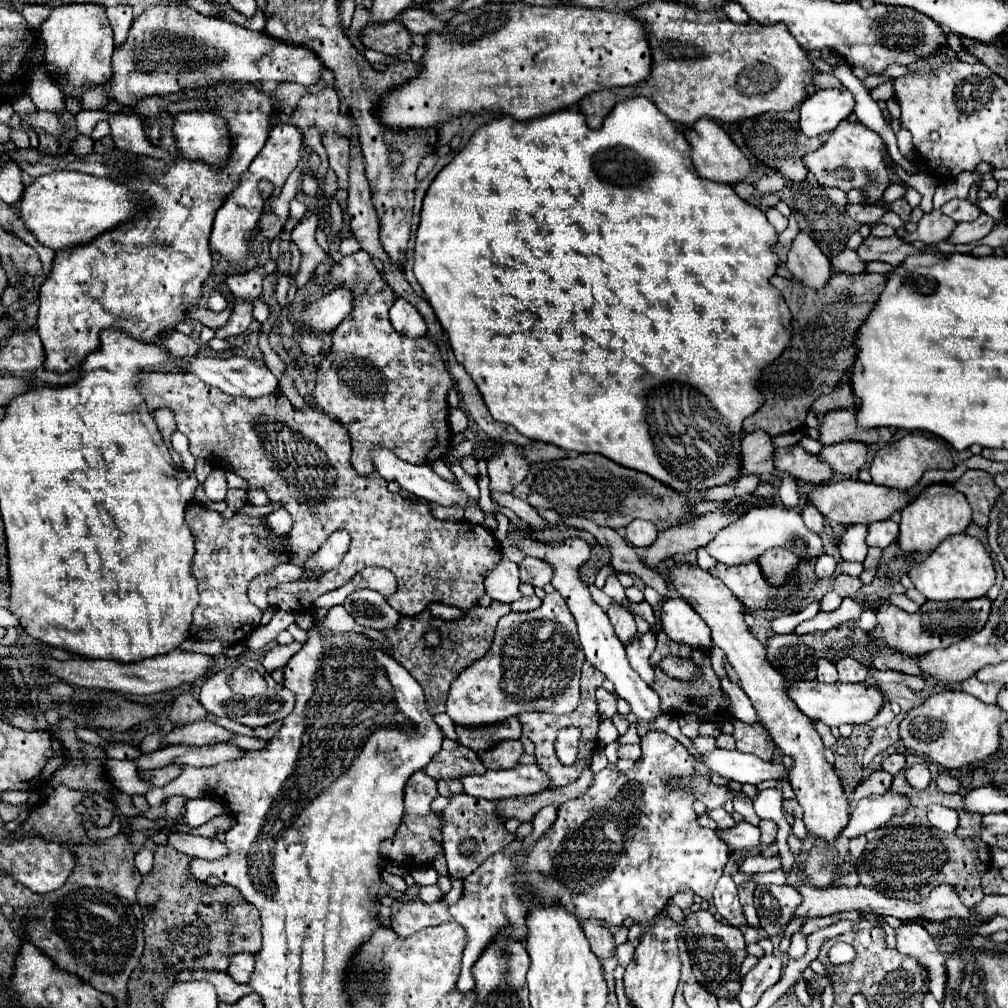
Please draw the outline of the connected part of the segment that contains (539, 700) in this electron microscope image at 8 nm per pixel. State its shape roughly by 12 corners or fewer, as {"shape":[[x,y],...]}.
{"shape":[[565,599],[499,619],[451,683],[447,715],[477,729],[571,713],[585,655]]}

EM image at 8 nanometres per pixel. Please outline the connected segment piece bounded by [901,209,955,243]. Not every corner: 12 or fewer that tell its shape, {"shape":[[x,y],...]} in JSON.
{"shape":[[939,209],[925,213],[915,231],[905,231],[905,243],[937,243],[955,227]]}

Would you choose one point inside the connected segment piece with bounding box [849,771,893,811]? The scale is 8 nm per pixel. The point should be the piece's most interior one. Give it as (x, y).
(879, 781)

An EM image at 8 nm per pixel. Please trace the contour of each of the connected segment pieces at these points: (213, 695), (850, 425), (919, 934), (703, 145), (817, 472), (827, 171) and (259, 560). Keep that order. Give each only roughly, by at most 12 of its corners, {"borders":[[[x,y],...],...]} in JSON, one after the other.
{"borders":[[[233,667],[211,673],[199,695],[209,713],[251,727],[285,719],[295,695],[275,683],[267,681],[263,697],[243,697],[227,685]],[[855,409],[825,413],[819,441],[889,443],[891,429],[859,429]],[[915,923],[897,929],[897,949],[929,973],[929,991],[945,1001],[945,963],[937,941]],[[701,117],[683,135],[701,177],[735,185],[749,159],[713,121]],[[799,445],[773,453],[777,473],[805,483],[833,477],[829,465]],[[859,121],[837,125],[803,157],[823,187],[891,185],[885,143]],[[191,501],[201,601],[189,637],[237,645],[261,625],[249,581],[289,561],[263,519]]]}

